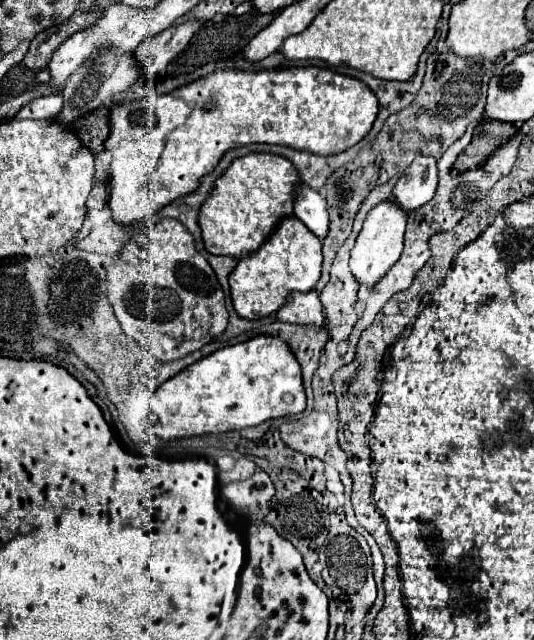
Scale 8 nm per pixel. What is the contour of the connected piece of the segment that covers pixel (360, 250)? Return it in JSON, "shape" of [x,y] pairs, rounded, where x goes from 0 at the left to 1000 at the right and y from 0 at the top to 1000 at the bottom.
{"shape":[[[732,309],[713,313],[699,328],[687,334],[676,366],[669,369],[665,388],[657,391],[657,425],[676,444],[702,444],[721,431],[721,425],[747,406],[755,391],[755,366],[758,366],[762,334],[747,328],[747,322],[732,322]]]}

